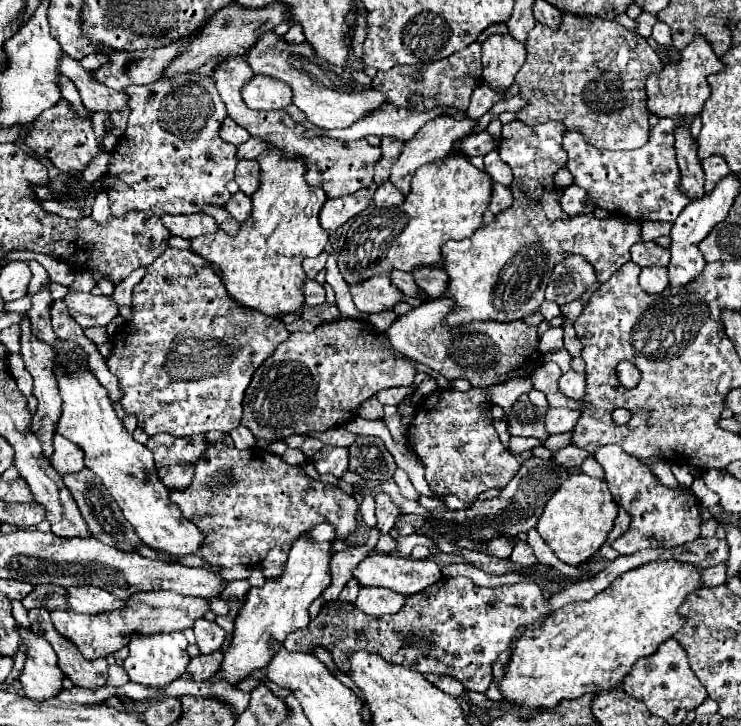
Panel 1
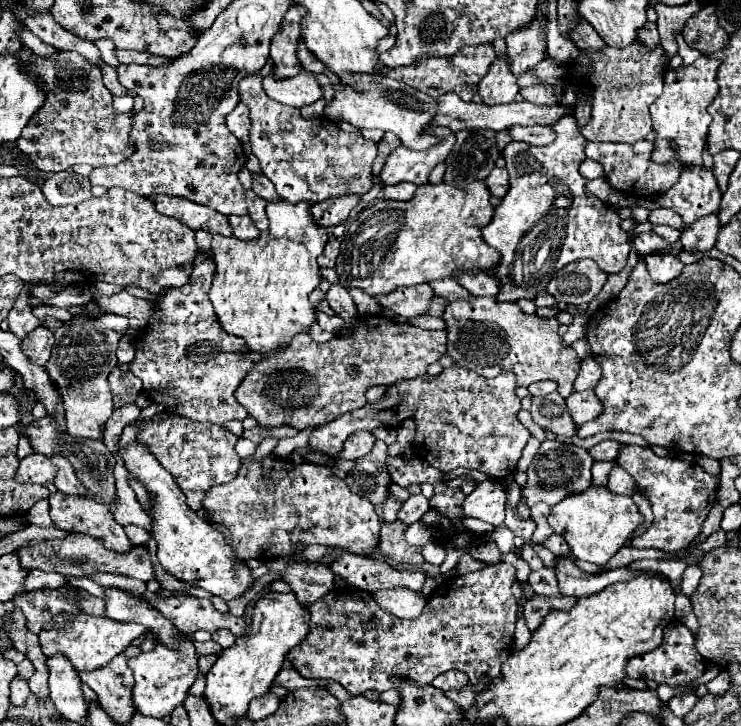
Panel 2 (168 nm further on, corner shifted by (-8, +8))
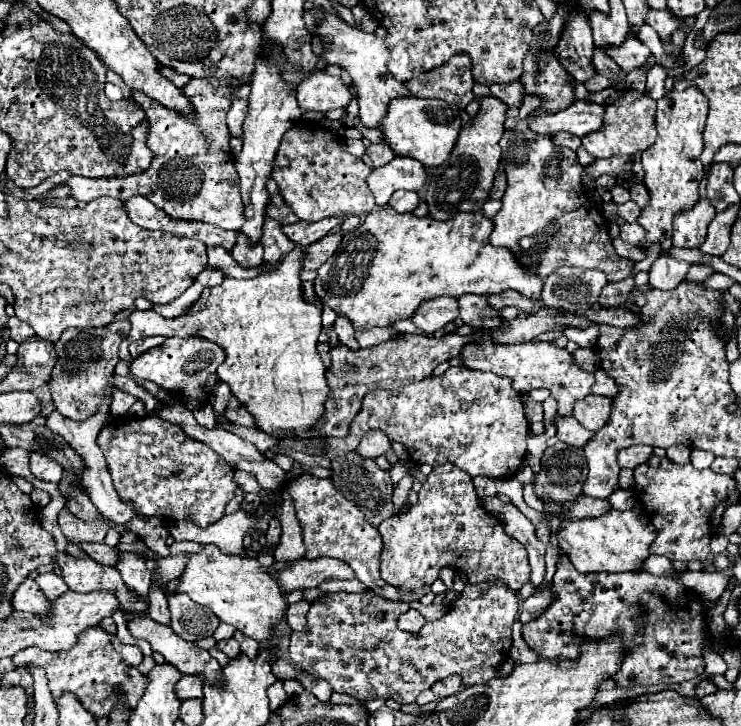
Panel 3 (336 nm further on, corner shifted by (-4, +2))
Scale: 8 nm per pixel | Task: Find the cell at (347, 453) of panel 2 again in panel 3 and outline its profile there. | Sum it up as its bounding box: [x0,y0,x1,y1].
[358,430,392,458]

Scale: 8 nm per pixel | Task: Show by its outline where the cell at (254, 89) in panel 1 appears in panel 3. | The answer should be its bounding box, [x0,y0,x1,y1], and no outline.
[298,72,356,112]

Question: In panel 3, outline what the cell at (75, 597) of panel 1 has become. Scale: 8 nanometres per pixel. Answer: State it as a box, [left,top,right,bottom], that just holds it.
[128,616,220,684]

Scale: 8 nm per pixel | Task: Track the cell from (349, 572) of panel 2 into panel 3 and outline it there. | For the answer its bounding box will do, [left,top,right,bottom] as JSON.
[276,558,356,592]

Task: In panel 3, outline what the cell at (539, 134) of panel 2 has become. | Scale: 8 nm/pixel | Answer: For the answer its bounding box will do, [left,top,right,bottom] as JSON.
[554,132,580,152]

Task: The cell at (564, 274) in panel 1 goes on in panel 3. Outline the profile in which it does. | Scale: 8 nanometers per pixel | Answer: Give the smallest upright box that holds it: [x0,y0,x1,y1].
[542,266,608,314]

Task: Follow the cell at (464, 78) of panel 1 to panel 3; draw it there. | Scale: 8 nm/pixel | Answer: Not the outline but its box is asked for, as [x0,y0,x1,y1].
[406,54,474,108]

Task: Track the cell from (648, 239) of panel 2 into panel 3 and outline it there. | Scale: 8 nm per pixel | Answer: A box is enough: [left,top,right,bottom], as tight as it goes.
[620,222,644,246]

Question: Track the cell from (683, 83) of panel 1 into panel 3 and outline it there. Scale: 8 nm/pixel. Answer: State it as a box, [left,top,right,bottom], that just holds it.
[638,88,708,250]

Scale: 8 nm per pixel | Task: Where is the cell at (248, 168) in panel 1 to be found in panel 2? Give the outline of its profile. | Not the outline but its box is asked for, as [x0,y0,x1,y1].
[252,172,280,200]

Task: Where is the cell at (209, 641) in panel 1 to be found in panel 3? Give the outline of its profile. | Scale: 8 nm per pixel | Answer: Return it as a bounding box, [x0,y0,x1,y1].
[218,638,240,658]

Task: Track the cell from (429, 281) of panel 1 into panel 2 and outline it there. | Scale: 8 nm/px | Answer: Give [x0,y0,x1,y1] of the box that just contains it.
[456,274,498,296]

